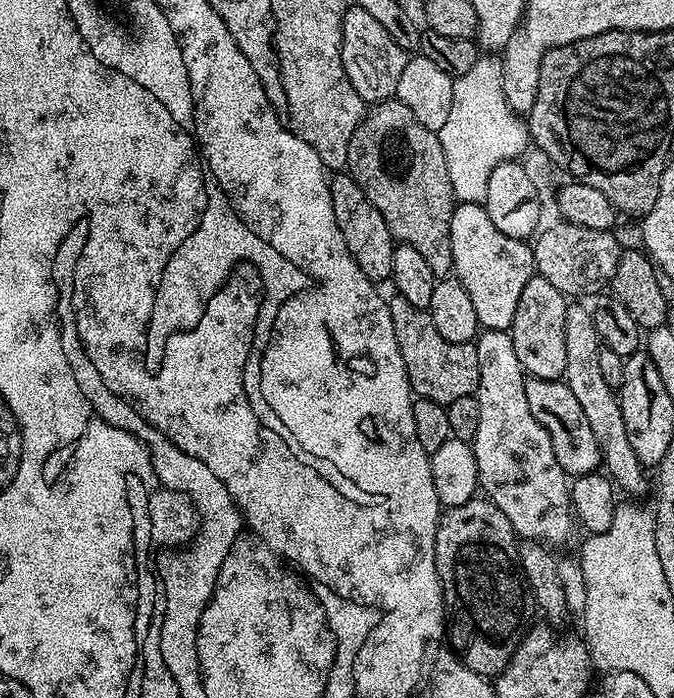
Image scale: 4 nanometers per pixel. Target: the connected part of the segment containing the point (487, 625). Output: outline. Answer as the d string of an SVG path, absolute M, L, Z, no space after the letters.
M473 498L470 502L462 502L462 506L444 508L436 531L434 554L440 589L444 595L444 627L448 647L467 668L480 676L499 676L520 644L518 633L529 623L528 615L536 608L532 589L520 565L520 544L516 531L510 526L510 518L506 518L506 514L502 514L502 510L498 510L498 506L487 498Z

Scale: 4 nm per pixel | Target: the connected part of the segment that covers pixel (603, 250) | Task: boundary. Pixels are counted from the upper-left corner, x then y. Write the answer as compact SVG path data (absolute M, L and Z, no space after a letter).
M556 222L553 228L546 228L535 237L532 244L538 275L558 286L558 290L569 298L584 298L580 296L587 292L599 293L603 289L600 287L603 284L605 287L611 281L620 261L622 245L612 237L613 233L590 230L586 226L574 226L567 222Z

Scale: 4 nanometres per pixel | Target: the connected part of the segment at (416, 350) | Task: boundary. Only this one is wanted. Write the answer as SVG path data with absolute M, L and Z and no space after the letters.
M398 294L388 300L388 309L390 322L394 322L394 338L398 338L398 350L402 350L402 362L406 366L408 381L419 399L447 406L458 398L476 395L480 379L475 343L446 342L446 338L438 334L428 311L410 306L410 302Z

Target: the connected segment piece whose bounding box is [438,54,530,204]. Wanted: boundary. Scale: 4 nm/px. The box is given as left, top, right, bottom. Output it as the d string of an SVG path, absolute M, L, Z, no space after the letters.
M484 54L470 70L452 81L454 98L450 102L450 115L438 135L446 158L446 174L450 174L450 186L461 204L483 204L490 170L502 162L520 158L530 148L528 125L513 110L504 93L503 69L503 63L495 55Z

